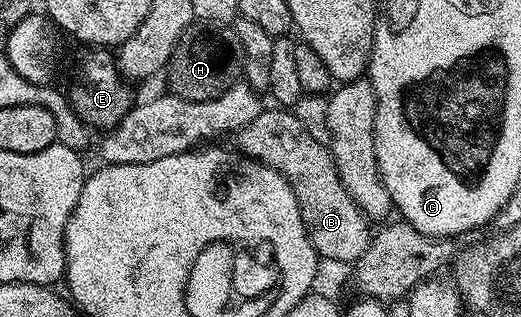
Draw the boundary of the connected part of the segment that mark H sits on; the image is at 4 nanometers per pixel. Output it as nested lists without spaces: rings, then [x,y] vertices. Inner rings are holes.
[[[192,23],[181,35],[165,76],[172,94],[183,101],[208,101],[217,99],[229,87],[240,84],[243,76],[243,51],[241,43],[230,32],[218,33],[218,28],[207,23]]]

